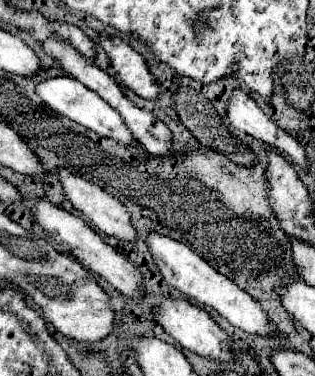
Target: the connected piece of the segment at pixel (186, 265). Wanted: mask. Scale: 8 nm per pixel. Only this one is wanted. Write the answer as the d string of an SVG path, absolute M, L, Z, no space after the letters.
M152 232L148 236L148 246L150 246L150 254L154 256L154 262L160 266L160 272L166 276L166 282L170 282L170 286L178 288L182 294L194 298L196 302L204 304L206 308L218 310L218 314L224 316L232 326L236 326L252 336L262 336L262 338L282 336L282 332L272 324L272 320L268 318L268 314L264 312L262 304L256 298L252 298L248 292L238 288L230 278L216 272L208 262L204 262L186 244Z

